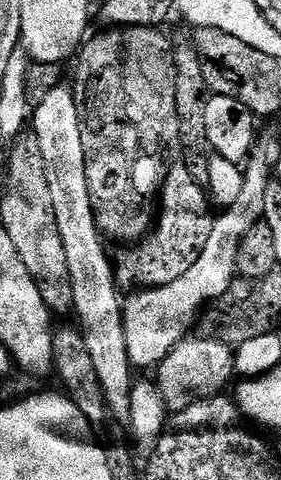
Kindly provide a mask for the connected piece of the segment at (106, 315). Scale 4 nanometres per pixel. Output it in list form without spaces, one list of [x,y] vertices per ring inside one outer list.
[[[66,86],[53,88],[44,101],[33,108],[33,134],[45,158],[45,178],[49,178],[49,194],[53,194],[53,210],[65,242],[65,256],[73,286],[74,313],[79,314],[81,329],[94,369],[104,388],[104,396],[116,421],[131,419],[131,390],[133,369],[123,329],[123,304],[120,289],[115,283],[112,261],[107,260],[103,249],[104,237],[95,225],[95,211],[91,208],[91,195],[85,178],[85,150],[81,146],[81,104]]]

